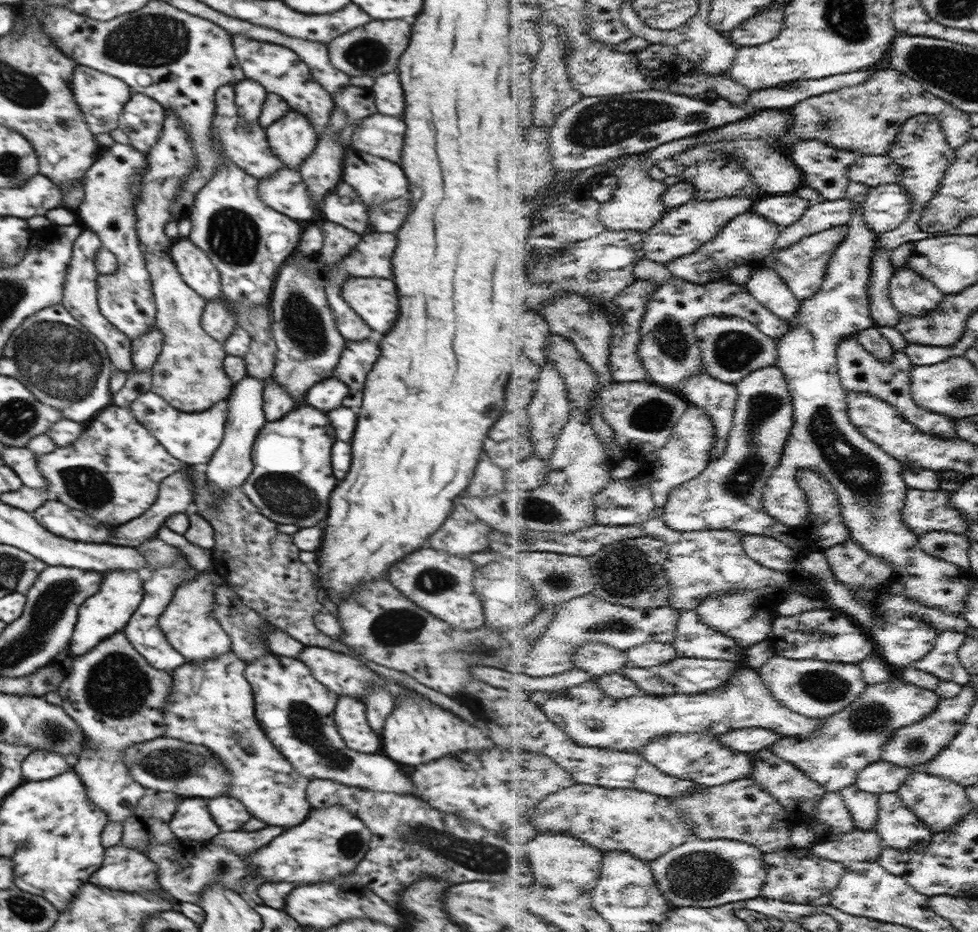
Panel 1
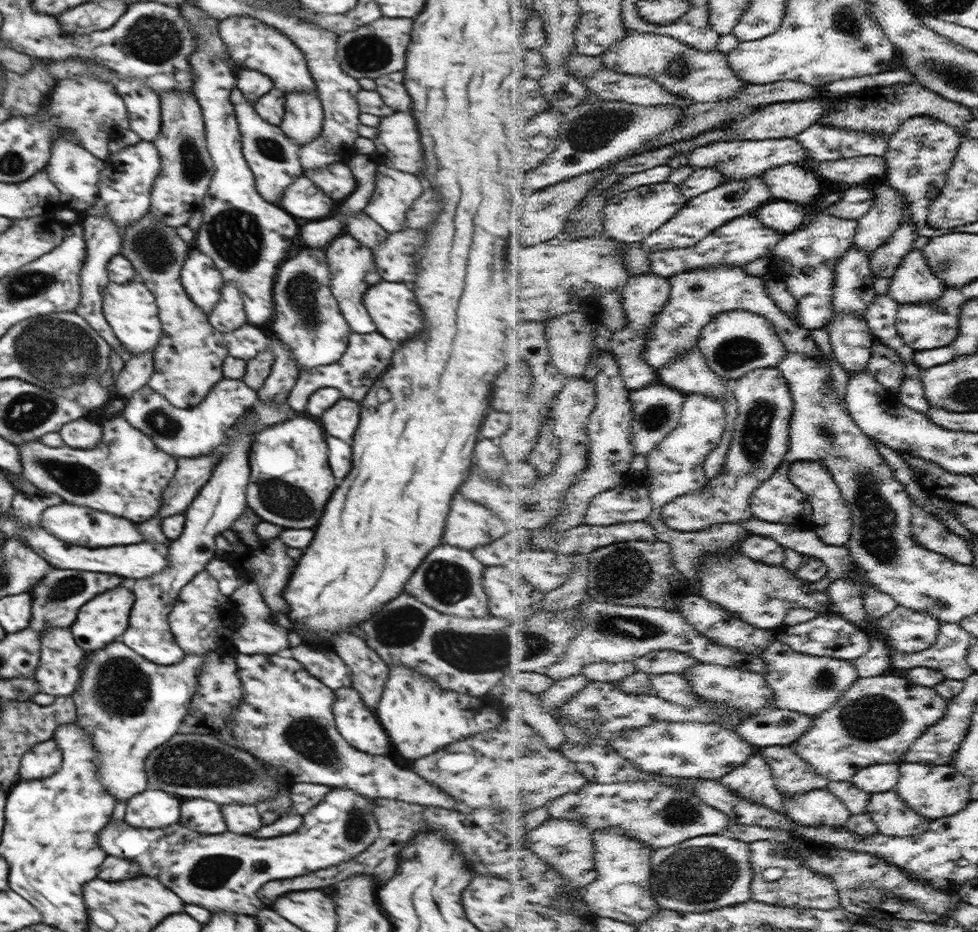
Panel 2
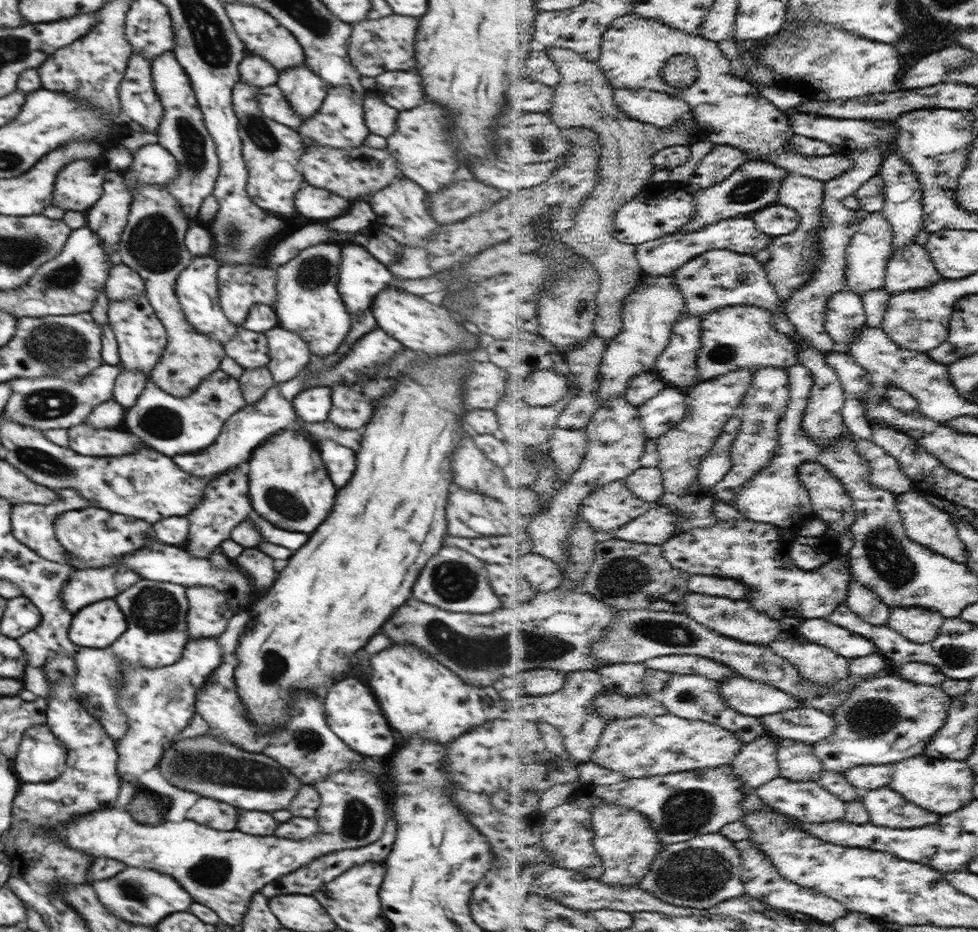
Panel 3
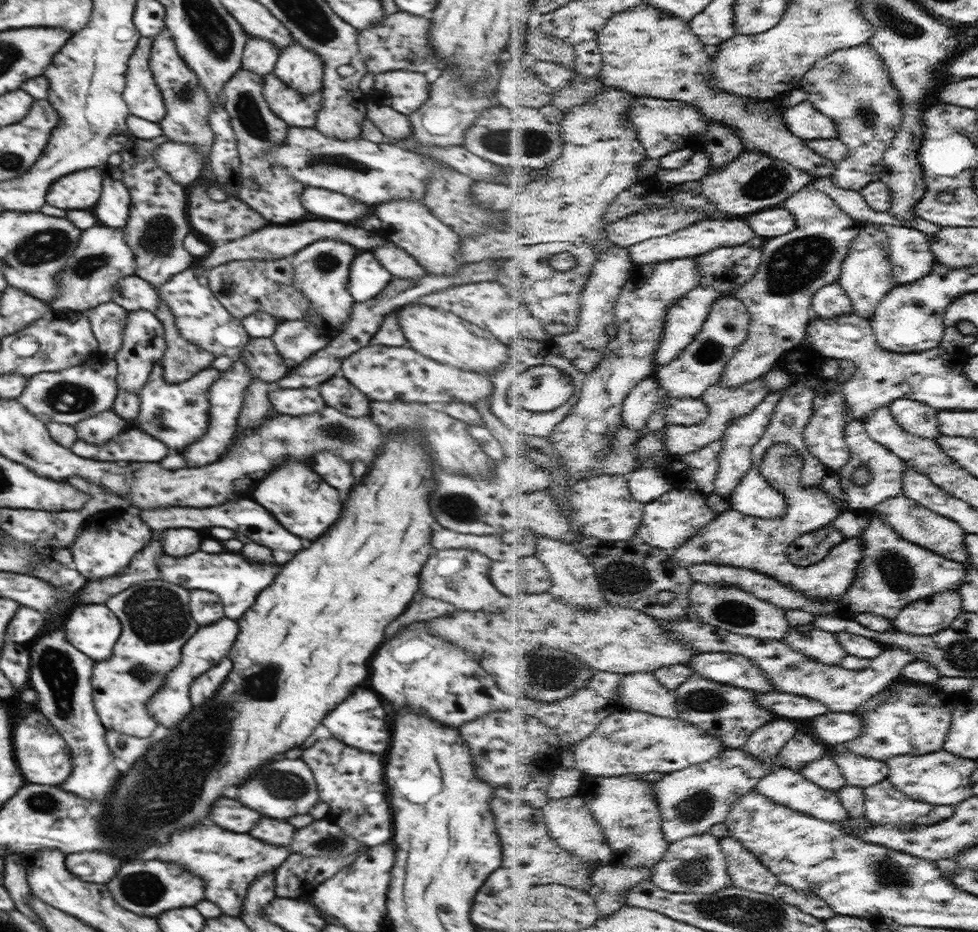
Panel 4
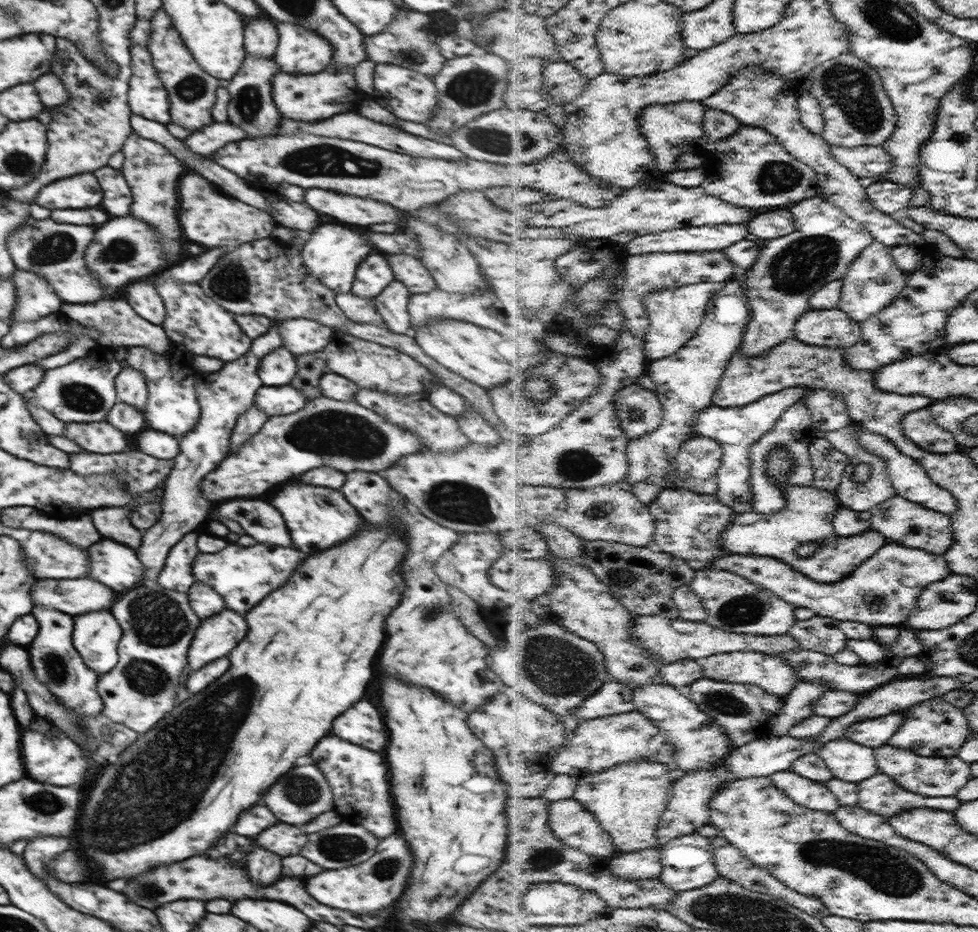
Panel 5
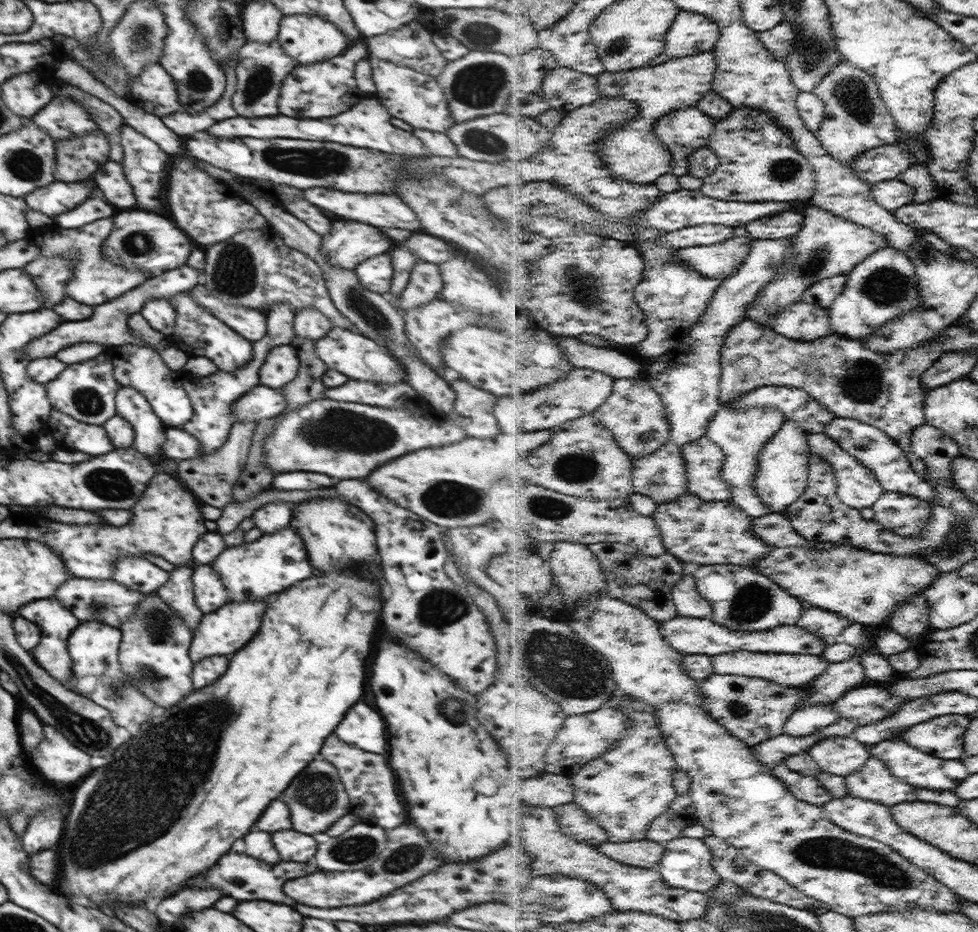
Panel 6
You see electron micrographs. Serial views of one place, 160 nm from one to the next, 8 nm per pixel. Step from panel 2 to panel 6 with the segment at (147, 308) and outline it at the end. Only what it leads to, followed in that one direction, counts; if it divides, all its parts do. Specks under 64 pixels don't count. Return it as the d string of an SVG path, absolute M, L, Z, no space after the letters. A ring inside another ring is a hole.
M120 386L115 396L115 409L116 415L122 416L134 427L132 447L154 464L164 462L166 426L156 416L147 398L135 388Z

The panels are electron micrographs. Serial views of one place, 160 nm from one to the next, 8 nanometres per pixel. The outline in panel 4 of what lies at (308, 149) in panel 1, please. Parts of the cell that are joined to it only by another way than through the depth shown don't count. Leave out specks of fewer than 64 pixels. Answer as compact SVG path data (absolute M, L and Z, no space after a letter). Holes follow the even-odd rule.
M292 43L280 52L273 73L290 88L302 94L317 93L323 89L323 64L314 51Z

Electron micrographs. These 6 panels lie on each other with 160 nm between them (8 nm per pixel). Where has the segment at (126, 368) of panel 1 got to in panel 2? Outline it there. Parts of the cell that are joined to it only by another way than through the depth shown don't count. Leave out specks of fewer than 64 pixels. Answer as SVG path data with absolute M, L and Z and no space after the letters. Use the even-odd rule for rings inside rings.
M105 214L82 216L80 225L83 228L83 237L86 243L86 262L84 262L79 274L81 282L80 304L73 311L86 319L86 322L110 345L111 350L126 353L125 346L115 335L103 313L104 289L110 284L107 265L110 258L116 257L121 251L122 234L111 221L111 218L108 218Z

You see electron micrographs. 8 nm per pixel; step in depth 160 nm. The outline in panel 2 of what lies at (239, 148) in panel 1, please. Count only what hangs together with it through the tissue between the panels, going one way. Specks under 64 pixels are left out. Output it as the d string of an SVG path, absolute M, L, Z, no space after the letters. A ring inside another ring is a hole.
M237 87L231 90L230 100L234 107L238 129L241 134L241 151L247 165L254 173L256 190L264 200L278 205L284 190L289 188L298 175L304 174L299 159L301 146L287 138L281 131L280 126L274 126L274 124L260 118L253 107L252 101L246 100L242 91Z

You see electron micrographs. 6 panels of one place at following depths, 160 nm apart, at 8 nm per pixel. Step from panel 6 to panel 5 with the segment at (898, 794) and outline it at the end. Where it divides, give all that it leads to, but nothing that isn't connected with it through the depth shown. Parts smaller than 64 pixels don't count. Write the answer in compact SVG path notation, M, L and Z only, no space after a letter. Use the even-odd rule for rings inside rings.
M884 772L875 774L859 785L861 786L859 805L888 818L902 814L904 810L922 806L954 812L962 805L958 798L940 798L940 796L930 798L924 794L914 794Z

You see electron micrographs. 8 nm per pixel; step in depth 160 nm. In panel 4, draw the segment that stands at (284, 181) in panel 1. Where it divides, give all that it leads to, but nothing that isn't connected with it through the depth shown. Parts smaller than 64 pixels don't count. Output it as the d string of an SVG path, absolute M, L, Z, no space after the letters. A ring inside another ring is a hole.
M305 188L300 198L302 206L320 218L350 222L350 220L362 218L370 212L370 206L366 206L356 199L350 200L350 198L346 198L338 192L330 192L330 190Z

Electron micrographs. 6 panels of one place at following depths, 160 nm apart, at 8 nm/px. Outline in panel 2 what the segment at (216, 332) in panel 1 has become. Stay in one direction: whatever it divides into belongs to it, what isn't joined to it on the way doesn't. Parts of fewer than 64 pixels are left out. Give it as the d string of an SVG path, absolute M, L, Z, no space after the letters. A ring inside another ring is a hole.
M225 282L220 300L209 314L209 323L220 333L228 333L247 323L241 290L233 282Z

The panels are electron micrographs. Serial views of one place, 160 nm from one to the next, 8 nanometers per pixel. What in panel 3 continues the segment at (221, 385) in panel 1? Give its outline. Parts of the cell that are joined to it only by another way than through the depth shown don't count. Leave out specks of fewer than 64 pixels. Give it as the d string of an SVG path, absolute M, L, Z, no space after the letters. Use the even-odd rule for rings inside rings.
M141 184L130 192L133 201L129 208L127 225L117 244L118 261L142 277L144 294L167 332L166 348L148 375L158 388L168 394L178 398L190 396L205 378L220 368L222 359L226 357L224 344L198 332L187 321L175 293L178 275L194 258L185 245L185 232L192 222L185 218L178 201L165 189L165 185Z

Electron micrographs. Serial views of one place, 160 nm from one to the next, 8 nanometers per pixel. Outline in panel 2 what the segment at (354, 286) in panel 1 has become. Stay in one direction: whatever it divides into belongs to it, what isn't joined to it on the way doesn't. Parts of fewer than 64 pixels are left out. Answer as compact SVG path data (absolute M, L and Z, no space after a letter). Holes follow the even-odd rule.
M380 281L380 284L370 285L363 294L362 302L364 302L368 314L372 316L378 332L388 340L404 342L406 338L412 338L414 334L418 334L422 330L422 326L424 326L422 312L420 312L420 308L416 304L416 298L414 298L412 290L408 290L406 284Z

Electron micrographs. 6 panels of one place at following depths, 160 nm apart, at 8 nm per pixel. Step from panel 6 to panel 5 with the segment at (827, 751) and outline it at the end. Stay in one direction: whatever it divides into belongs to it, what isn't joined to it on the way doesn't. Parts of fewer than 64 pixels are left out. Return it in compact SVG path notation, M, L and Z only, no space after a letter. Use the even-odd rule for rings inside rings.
M846 736L830 742L819 752L836 778L861 783L881 772L877 750L863 746Z

